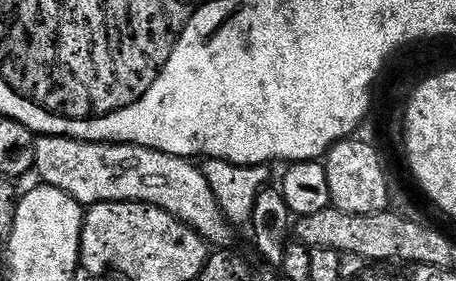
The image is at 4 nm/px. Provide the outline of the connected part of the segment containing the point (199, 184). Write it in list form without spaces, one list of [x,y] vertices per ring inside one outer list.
[[[43,135],[35,138],[34,144],[34,171],[45,186],[60,189],[83,205],[147,203],[172,213],[215,248],[231,246],[235,228],[220,209],[201,166],[191,160],[147,147],[133,147],[131,143],[89,143],[66,135]]]

